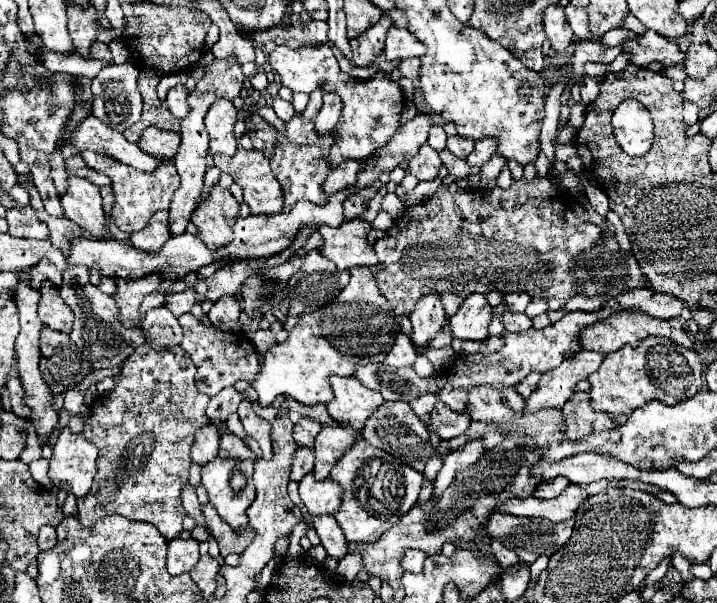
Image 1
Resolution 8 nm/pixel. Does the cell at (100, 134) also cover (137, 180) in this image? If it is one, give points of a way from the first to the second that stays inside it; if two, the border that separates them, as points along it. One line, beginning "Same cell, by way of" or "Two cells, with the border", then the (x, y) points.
Two cells, with the border (88, 150), (94, 151), (99, 155), (106, 155), (106, 158), (116, 159), (118, 162), (130, 165), (131, 167), (138, 169), (139, 171), (155, 171)

